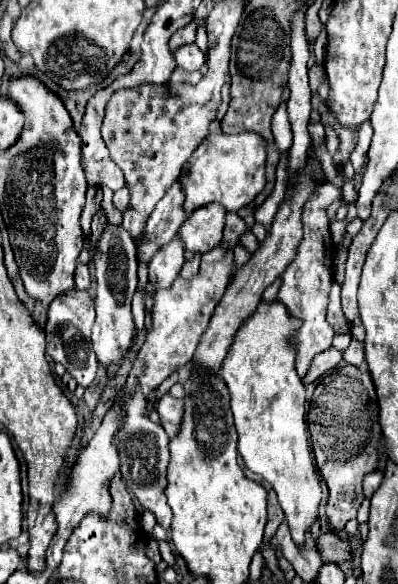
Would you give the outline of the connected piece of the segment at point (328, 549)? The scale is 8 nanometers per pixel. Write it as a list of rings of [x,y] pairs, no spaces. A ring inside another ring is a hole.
[[[327,532],[319,536],[319,546],[317,550],[321,552],[321,558],[325,562],[335,562],[335,564],[343,564],[345,560],[349,560],[349,556],[353,556],[361,546],[361,540],[341,540],[337,534]]]

